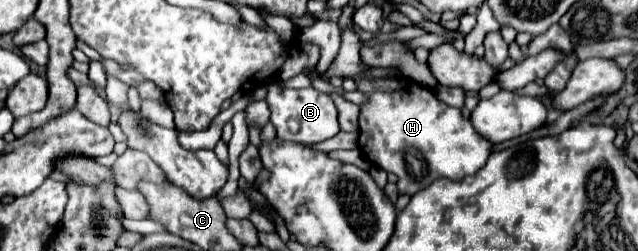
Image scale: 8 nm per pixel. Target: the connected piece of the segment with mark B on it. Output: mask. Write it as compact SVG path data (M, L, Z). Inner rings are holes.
M272 78L268 82L268 94L266 102L270 108L270 122L274 124L278 138L280 140L290 140L298 144L316 144L322 140L328 140L340 132L338 126L338 112L328 94L318 92L316 88L302 88L302 90L292 90L292 88L282 88L278 84L278 78Z

